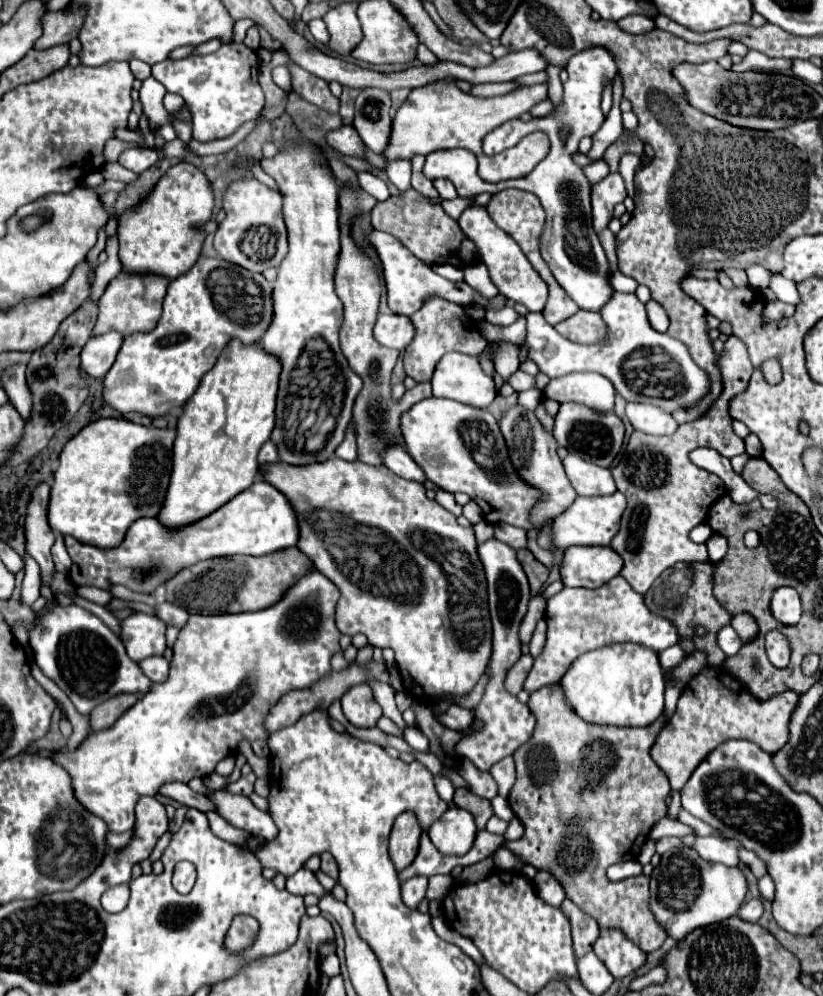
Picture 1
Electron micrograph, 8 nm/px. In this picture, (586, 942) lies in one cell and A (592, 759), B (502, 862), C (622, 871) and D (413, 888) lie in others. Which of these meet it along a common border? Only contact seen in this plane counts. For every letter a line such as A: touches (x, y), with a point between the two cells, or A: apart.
A: touches (583, 911)
B: apart
C: apart
D: apart

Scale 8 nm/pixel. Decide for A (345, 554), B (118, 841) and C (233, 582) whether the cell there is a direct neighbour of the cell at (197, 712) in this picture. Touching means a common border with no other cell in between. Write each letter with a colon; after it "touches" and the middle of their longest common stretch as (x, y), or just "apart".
A: touches (339, 596)
B: touches (120, 832)
C: touches (252, 610)

